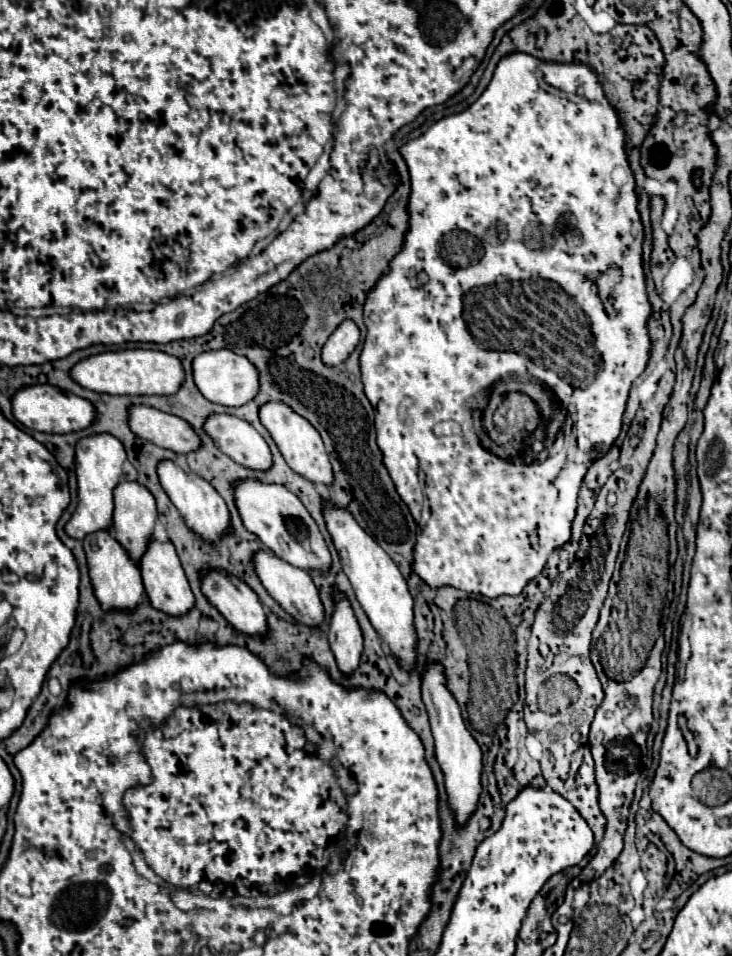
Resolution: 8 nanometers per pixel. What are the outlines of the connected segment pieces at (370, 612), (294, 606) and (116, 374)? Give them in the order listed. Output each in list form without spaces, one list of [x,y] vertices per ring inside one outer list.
[[[324,507],[322,509],[328,533],[332,535],[334,547],[340,555],[342,569],[348,575],[356,599],[360,601],[362,609],[366,611],[372,627],[378,631],[382,641],[386,643],[386,649],[392,651],[400,663],[402,669],[412,669],[416,659],[416,633],[412,625],[412,597],[408,593],[406,581],[396,567],[396,563],[388,557],[388,553],[356,523],[356,519],[350,515],[350,511],[342,507]]]
[[[266,547],[254,551],[252,563],[254,563],[254,571],[256,571],[258,579],[262,581],[262,585],[270,593],[270,597],[282,605],[284,611],[288,611],[294,619],[298,619],[302,625],[308,625],[308,627],[316,627],[322,623],[324,609],[322,609],[322,603],[318,597],[318,589],[304,569],[286,563],[284,559],[270,553]]]
[[[120,349],[120,351],[104,351],[98,355],[90,355],[78,361],[70,369],[70,377],[98,393],[110,395],[172,395],[180,389],[184,381],[184,369],[180,361],[168,353],[154,349]]]

